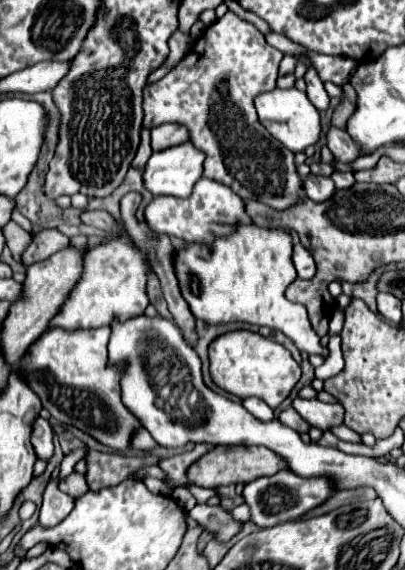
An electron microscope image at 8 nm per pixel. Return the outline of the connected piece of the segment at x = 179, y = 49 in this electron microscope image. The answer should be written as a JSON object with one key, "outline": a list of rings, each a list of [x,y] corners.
{"outline":[[[174,32],[172,34],[172,38],[168,40],[168,44],[170,44],[170,54],[168,54],[168,60],[164,62],[164,66],[160,66],[158,68],[158,74],[156,72],[152,72],[152,76],[150,76],[150,80],[148,82],[154,82],[154,80],[160,80],[162,78],[162,74],[166,74],[166,70],[172,70],[178,62],[180,62],[180,58],[192,48],[192,38],[190,36],[186,36],[186,34],[182,34],[182,32]]]}

